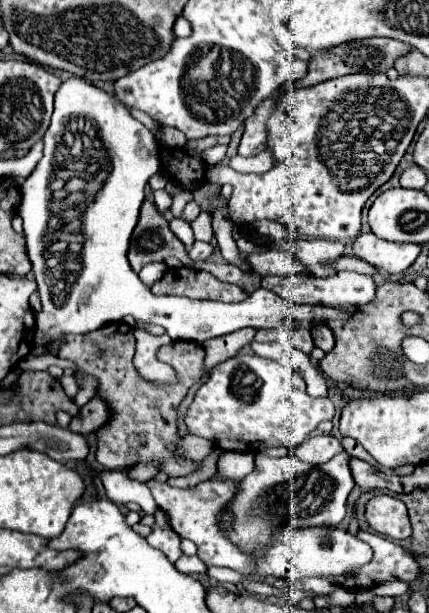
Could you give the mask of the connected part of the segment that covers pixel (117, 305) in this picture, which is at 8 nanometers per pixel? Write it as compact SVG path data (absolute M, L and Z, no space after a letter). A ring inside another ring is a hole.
M69 77L61 83L61 87L57 89L57 95L55 95L55 111L53 111L51 125L43 137L43 159L39 161L37 169L21 185L21 207L17 211L19 217L23 219L27 255L29 255L29 261L33 263L35 281L37 281L37 289L39 289L41 303L43 303L43 309L35 315L35 339L33 339L35 349L37 347L47 349L55 337L63 337L69 333L77 335L77 333L95 331L97 327L103 327L105 323L121 321L125 315L131 315L143 323L155 323L155 325L165 327L167 335L173 341L193 341L193 343L203 343L207 339L239 331L243 327L267 329L301 325L305 329L311 329L313 325L319 325L329 319L353 319L357 315L355 311L345 311L345 309L333 309L333 307L327 309L321 305L291 303L263 287L253 291L249 295L249 299L243 303L193 301L187 297L153 295L151 289L145 287L139 281L137 273L129 267L127 249L129 249L129 239L131 239L133 227L137 225L137 219L139 219L139 207L143 203L143 189L145 189L149 177L159 171L161 171L161 153L159 153L157 139L143 123L139 123L131 115L129 107L125 107L113 93L103 91L103 89L87 83L85 79ZM59 143L79 143L77 153L83 149L83 167L93 169L93 177L103 177L101 185L97 187L97 193L83 207L81 215L75 217L75 225L69 225L65 229L49 225L49 221L53 217L53 213L49 211L53 191L47 185L51 183L53 157L55 157L55 147Z

